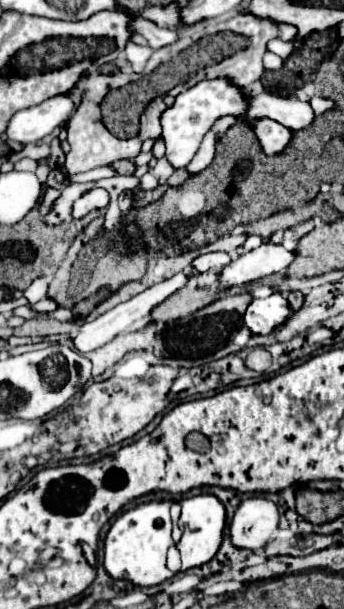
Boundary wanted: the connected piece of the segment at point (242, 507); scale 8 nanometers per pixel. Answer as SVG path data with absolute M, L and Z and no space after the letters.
M251 496L239 504L229 526L229 538L235 548L263 550L279 524L277 504Z

